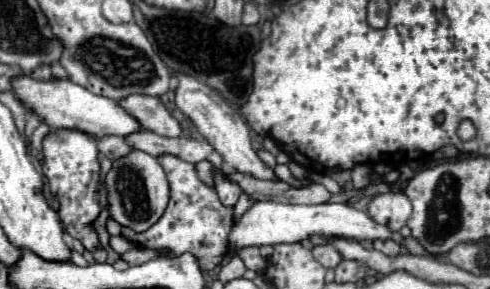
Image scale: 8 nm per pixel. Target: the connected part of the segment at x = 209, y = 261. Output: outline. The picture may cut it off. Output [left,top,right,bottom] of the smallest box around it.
[121,155,235,271]

